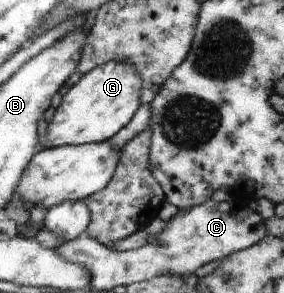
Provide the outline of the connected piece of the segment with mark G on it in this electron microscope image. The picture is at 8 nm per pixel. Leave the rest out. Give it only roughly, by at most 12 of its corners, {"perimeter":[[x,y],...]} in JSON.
{"perimeter":[[108,61],[68,89],[46,147],[104,143],[130,123],[144,83]]}

